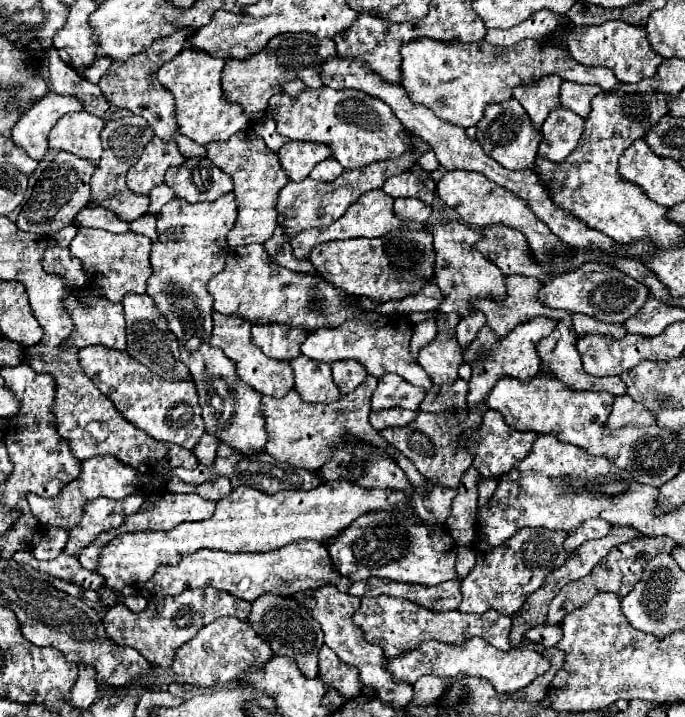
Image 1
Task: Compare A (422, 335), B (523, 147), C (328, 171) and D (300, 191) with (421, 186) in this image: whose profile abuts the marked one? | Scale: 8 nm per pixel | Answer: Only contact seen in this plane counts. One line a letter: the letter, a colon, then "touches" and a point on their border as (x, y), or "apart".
A: apart
B: apart
C: apart
D: touches (397, 174)

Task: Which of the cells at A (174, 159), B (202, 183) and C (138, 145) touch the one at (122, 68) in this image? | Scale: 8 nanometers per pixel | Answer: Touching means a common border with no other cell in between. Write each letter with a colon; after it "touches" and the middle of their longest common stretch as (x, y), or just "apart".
A: touches (173, 141)
B: touches (195, 156)
C: touches (144, 119)

